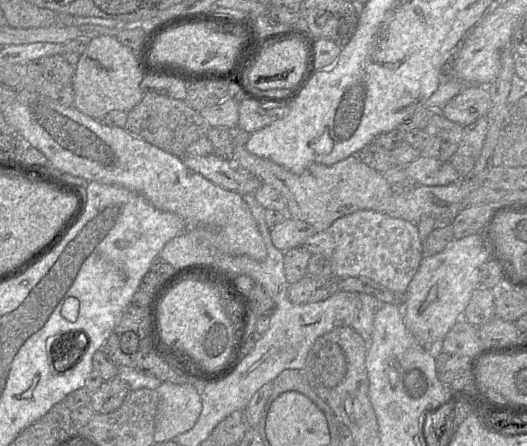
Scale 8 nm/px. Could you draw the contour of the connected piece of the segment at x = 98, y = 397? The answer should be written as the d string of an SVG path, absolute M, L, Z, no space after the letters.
M119 377L104 381L98 390L91 393L90 406L95 413L113 412L122 405L131 391L128 383Z

